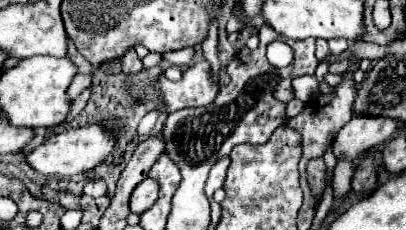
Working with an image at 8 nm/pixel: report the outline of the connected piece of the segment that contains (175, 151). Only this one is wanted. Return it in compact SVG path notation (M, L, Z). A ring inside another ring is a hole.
M263 26L259 30L259 48L253 50L249 56L243 56L239 52L233 54L229 66L227 66L227 74L229 74L229 84L219 88L219 94L215 96L215 100L209 106L201 106L201 108L183 108L179 112L173 112L167 116L167 122L163 126L163 134L165 134L165 142L167 148L165 152L169 154L171 160L177 162L177 166L181 166L183 172L183 164L197 164L197 188L205 186L209 168L223 156L227 156L237 144L245 144L245 128L251 128L255 136L249 138L269 138L273 134L273 130L281 124L285 124L285 104L273 98L273 90L277 86L277 80L281 78L297 78L297 76L305 76L305 74L313 74L319 60L315 56L315 40L287 40L289 46L295 52L293 62L287 68L275 68L269 64L269 60L265 58L265 46L269 44L269 40L283 40L285 36L279 36L271 26Z

